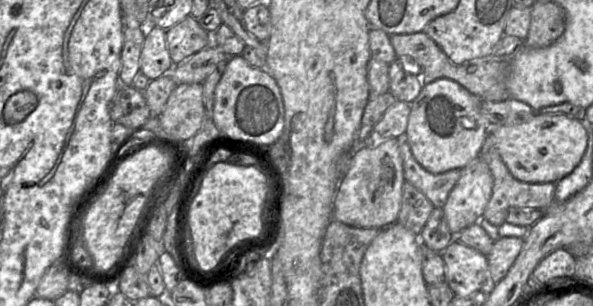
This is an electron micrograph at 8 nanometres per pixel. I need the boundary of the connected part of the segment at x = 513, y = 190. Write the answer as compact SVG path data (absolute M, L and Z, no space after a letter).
M488 133L479 157L488 165L493 177L493 190L483 218L495 226L506 222L508 210L512 207L545 209L555 200L555 183L527 183L517 180L509 171L494 145L494 137Z

